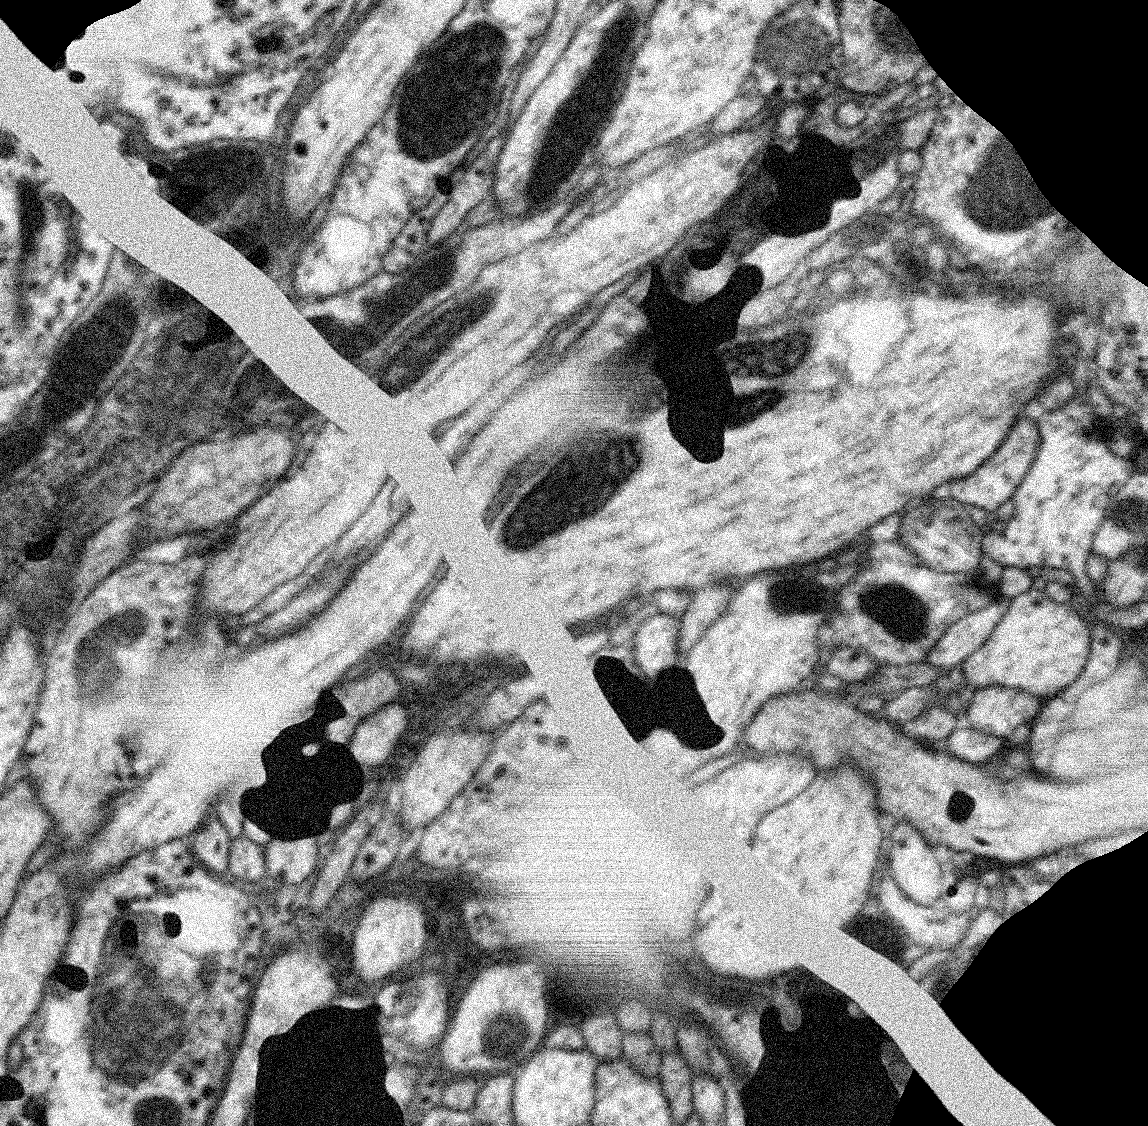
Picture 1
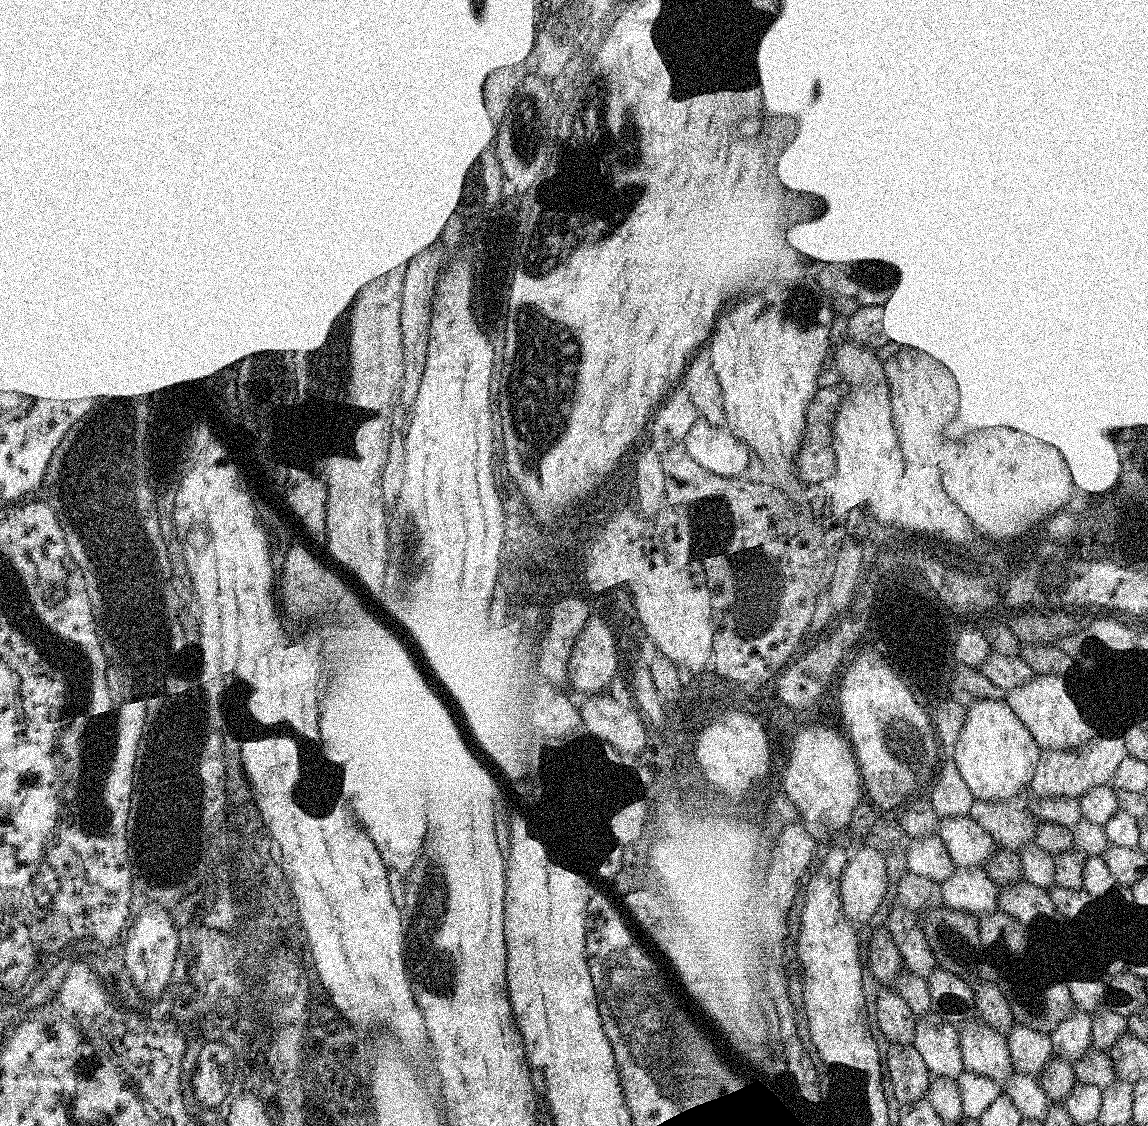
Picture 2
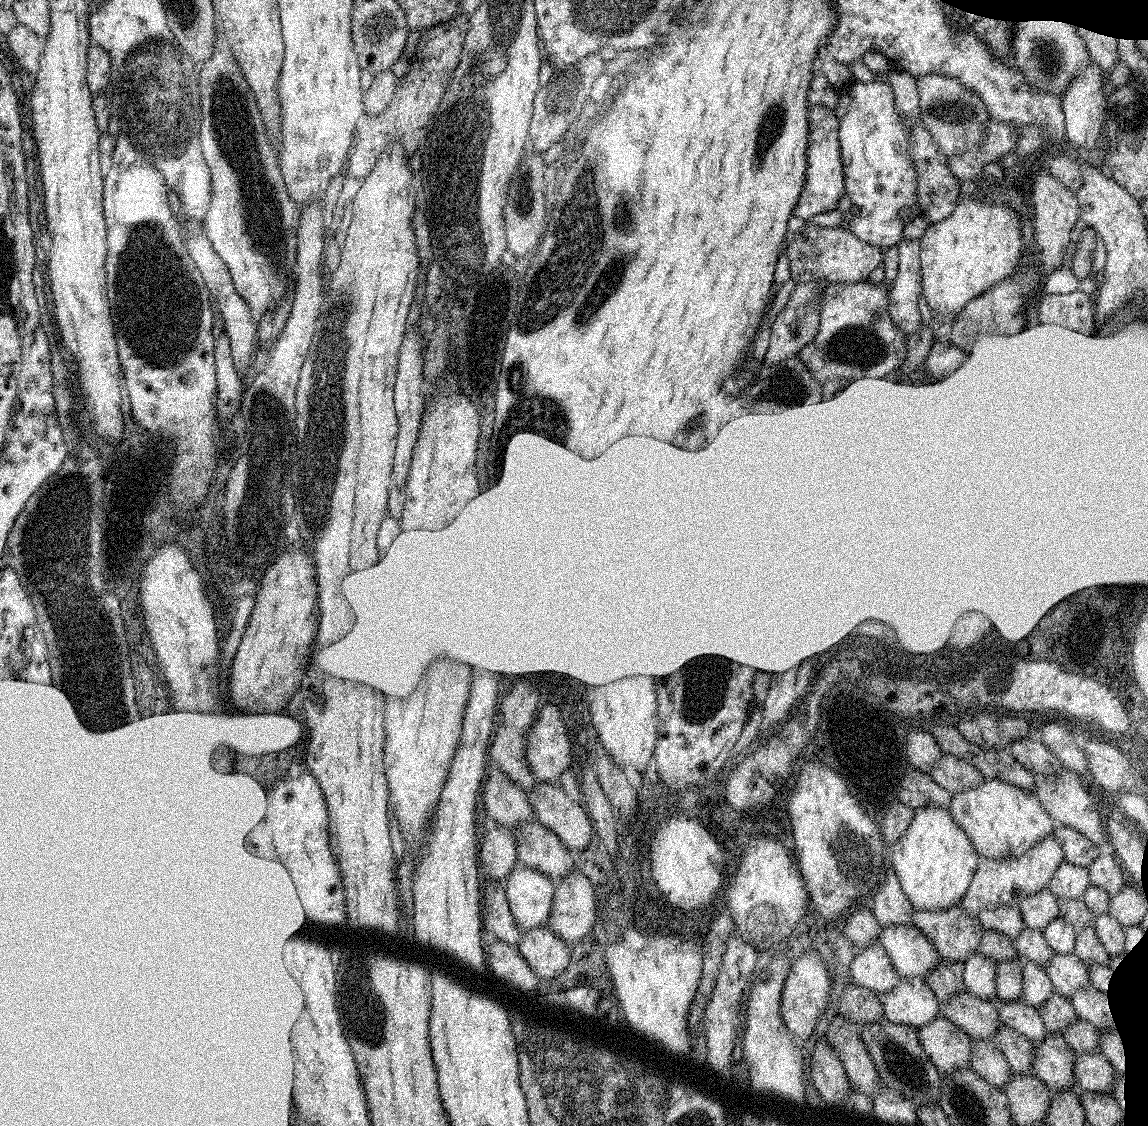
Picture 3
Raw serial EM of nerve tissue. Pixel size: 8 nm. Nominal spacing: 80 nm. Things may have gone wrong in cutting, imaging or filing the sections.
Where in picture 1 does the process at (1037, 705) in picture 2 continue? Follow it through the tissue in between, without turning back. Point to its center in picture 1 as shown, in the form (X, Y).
(631, 1113)

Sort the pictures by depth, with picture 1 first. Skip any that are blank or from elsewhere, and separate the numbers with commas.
1, 3, 2

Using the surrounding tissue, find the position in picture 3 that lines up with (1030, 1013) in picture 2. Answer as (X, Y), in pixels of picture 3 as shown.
(963, 1120)

